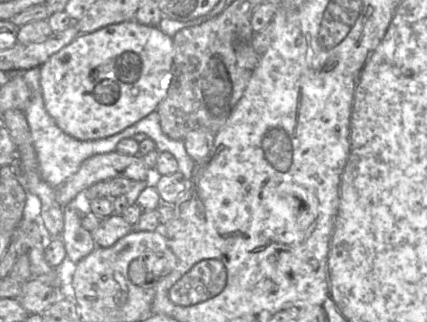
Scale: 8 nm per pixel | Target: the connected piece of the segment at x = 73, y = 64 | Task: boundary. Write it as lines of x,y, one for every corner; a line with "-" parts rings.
136,20
79,34
40,67
45,109
61,130
77,140
89,141
113,136
157,110
172,80
173,58
173,39
158,27
143,25

